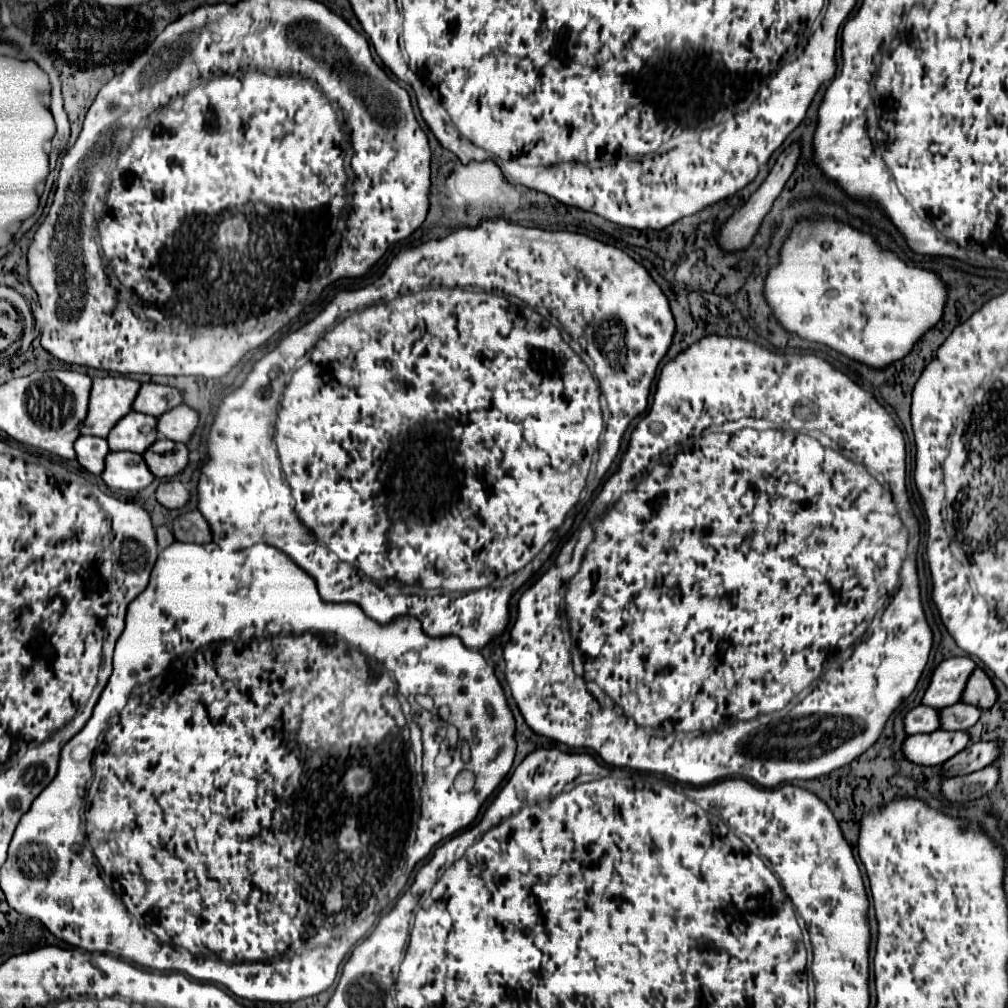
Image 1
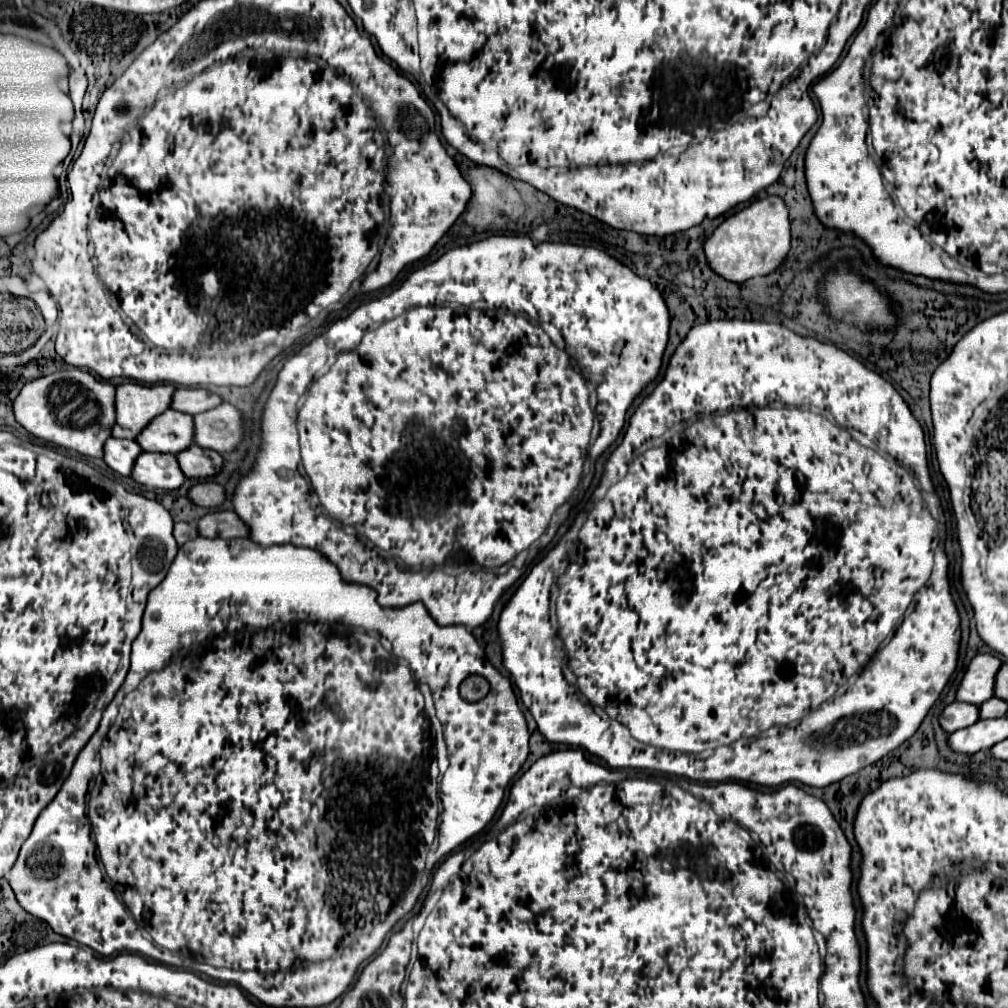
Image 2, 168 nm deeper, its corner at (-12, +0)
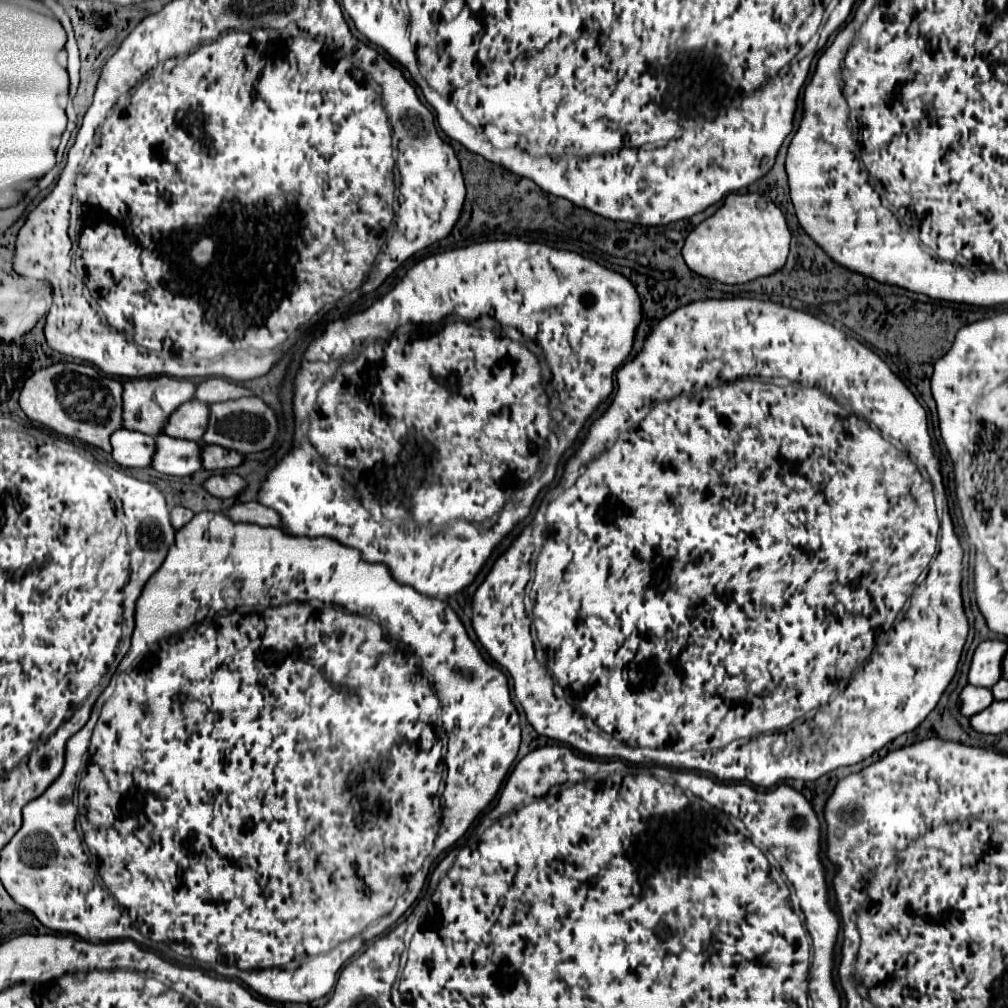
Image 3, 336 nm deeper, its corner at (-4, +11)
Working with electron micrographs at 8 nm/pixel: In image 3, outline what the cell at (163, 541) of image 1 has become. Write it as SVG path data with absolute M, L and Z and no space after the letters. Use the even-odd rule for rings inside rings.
M177 506L177 508L171 510L171 524L173 524L175 530L179 530L179 528L181 528L183 524L187 524L191 518L193 518L193 512L191 512L189 508Z

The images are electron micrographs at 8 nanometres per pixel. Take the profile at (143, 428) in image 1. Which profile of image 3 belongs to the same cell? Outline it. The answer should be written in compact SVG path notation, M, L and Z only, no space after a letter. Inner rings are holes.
M191 400L191 404L183 404L179 412L167 424L167 436L179 436L185 440L201 440L209 424L209 404L201 400Z

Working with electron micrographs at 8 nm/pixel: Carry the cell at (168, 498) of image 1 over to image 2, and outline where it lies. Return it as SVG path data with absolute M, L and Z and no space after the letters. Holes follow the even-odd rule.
M201 481L189 489L187 497L191 499L191 503L195 503L199 507L217 507L223 503L225 491L221 485L213 483L213 481Z

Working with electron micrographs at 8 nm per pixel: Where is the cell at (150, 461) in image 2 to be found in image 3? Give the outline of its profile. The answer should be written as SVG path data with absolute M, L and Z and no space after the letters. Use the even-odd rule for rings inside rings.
M157 436L155 438L159 448L155 452L155 464L153 468L157 472L169 474L169 476L189 476L201 470L201 442L193 440L181 440L171 436Z

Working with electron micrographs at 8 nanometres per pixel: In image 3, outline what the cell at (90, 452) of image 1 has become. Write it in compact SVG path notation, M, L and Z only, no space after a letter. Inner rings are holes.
M119 430L111 436L113 458L117 464L125 468L149 468L155 454L155 438L141 434Z

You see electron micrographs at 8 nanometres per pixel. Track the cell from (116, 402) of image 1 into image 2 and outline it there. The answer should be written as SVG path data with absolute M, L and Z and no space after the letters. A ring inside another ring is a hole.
M121 383L115 387L115 425L113 437L135 439L139 431L159 413L169 409L175 387L157 383Z

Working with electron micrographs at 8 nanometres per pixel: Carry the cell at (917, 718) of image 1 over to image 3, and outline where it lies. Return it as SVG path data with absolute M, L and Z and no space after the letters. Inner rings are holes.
M965 686L961 692L961 714L963 716L975 716L987 706L993 704L993 692L991 688L979 688L979 686Z

